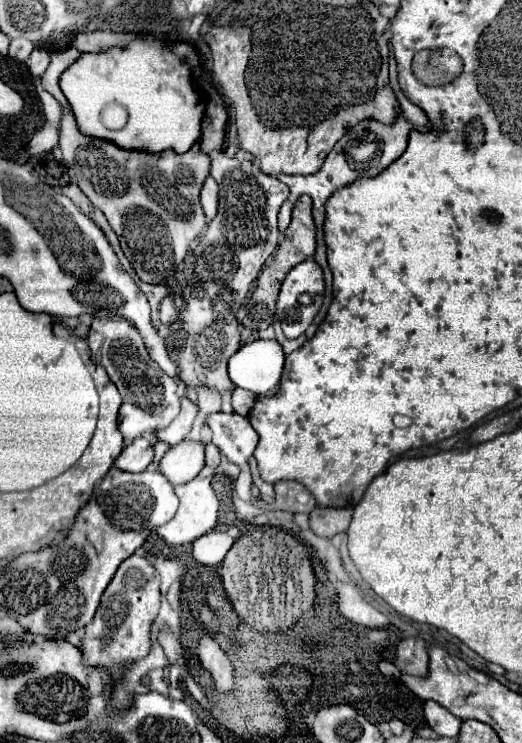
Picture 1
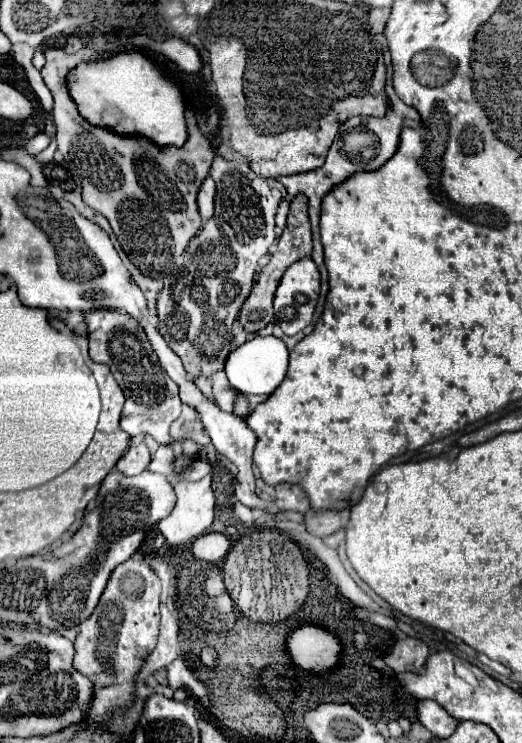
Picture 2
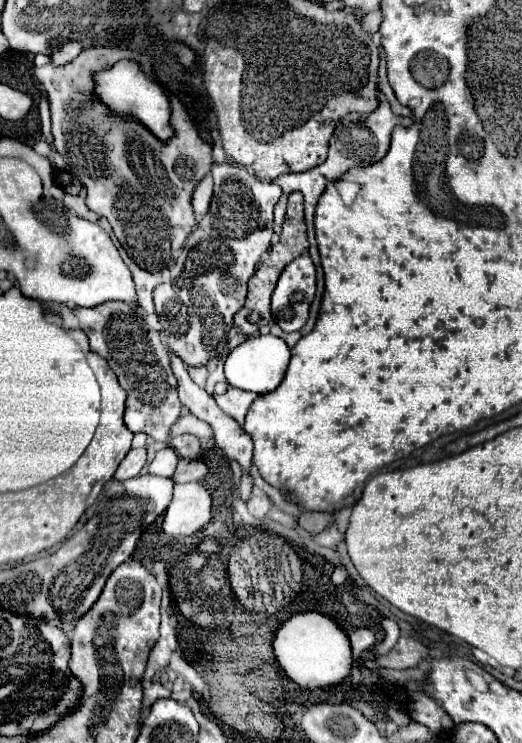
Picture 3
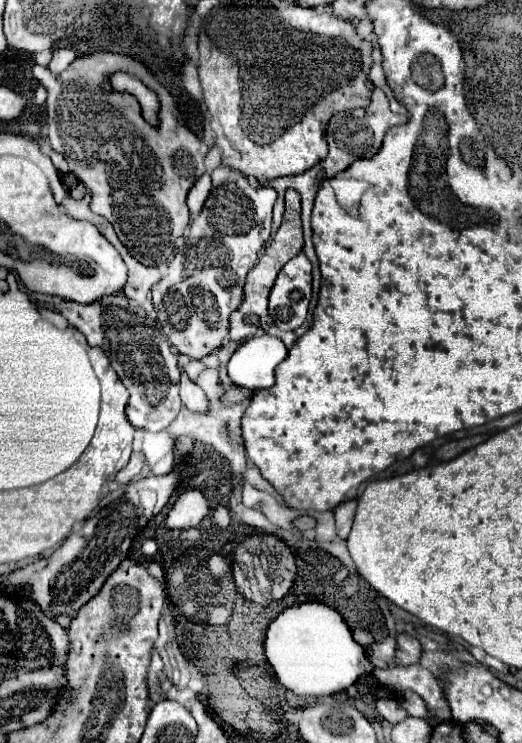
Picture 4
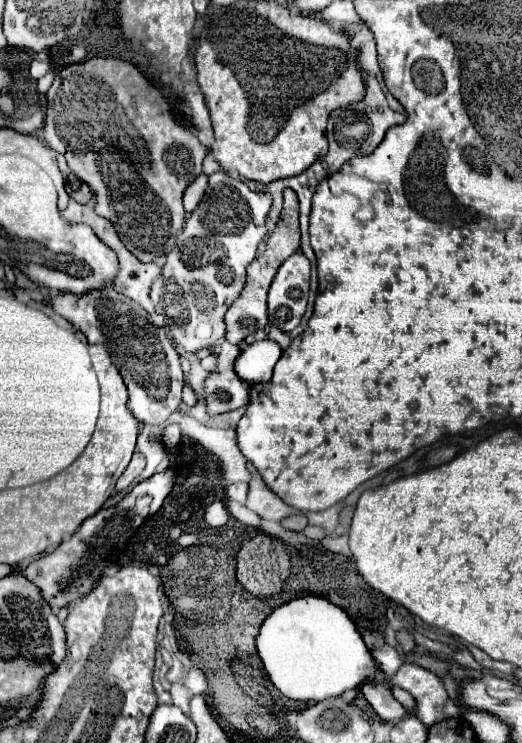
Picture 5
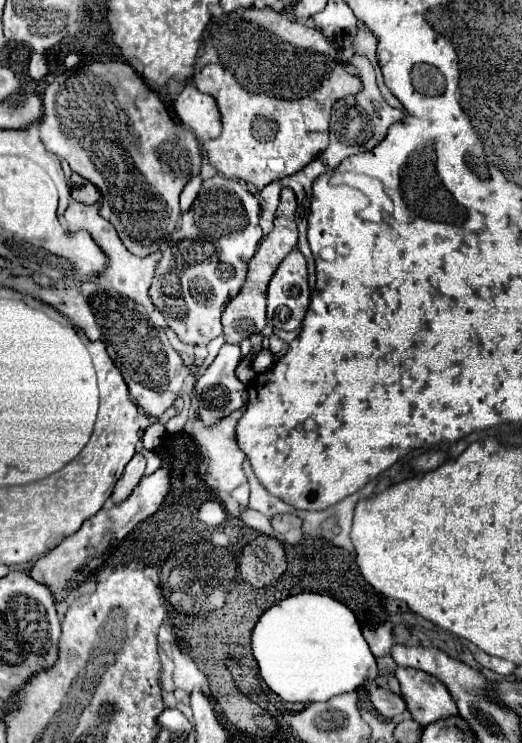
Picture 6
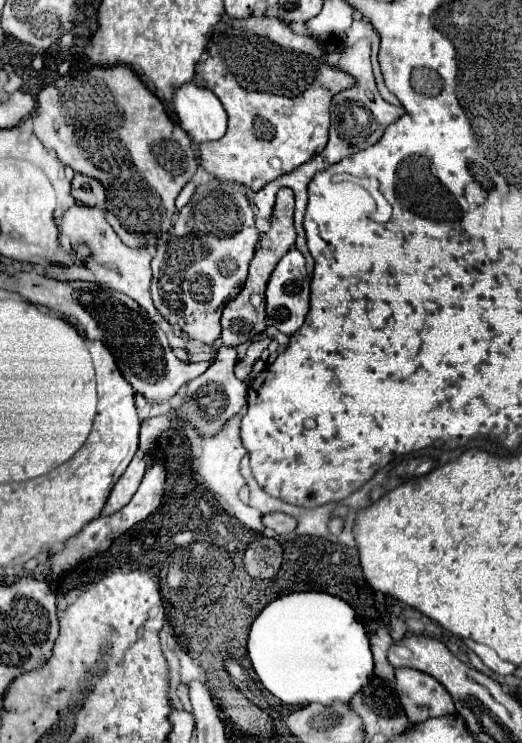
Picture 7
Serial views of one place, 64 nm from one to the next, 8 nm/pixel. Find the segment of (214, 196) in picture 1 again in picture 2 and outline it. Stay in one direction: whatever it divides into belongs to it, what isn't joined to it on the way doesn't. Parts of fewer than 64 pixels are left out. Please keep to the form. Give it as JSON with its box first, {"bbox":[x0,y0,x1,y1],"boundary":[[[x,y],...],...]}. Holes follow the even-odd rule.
{"bbox":[198,176,216,220],"boundary":[[[208,176],[202,186],[200,186],[200,192],[198,192],[198,212],[202,216],[202,220],[208,220],[214,212],[214,192],[216,192],[216,186],[214,186],[214,180]]]}

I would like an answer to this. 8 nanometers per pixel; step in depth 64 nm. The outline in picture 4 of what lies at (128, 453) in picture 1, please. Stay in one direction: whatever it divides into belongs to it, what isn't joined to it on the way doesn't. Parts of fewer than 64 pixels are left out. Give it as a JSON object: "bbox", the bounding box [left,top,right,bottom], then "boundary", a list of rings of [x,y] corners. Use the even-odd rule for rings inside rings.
{"bbox":[116,452,144,486],"boundary":[[[134,452],[132,458],[130,458],[130,462],[128,462],[128,466],[124,470],[120,470],[120,474],[116,476],[116,482],[120,486],[126,486],[132,478],[136,478],[142,472],[142,468],[144,468],[144,456],[138,454],[138,452]]]}

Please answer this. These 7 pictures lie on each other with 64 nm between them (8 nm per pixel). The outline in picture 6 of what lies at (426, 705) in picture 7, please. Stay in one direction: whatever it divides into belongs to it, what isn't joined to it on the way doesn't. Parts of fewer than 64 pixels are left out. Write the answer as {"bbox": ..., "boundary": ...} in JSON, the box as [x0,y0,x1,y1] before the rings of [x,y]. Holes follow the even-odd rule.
{"bbox":[396,668,458,726],"boundary":[[[398,668],[396,678],[400,680],[406,708],[420,726],[458,714],[450,692],[438,678],[416,668]]]}

